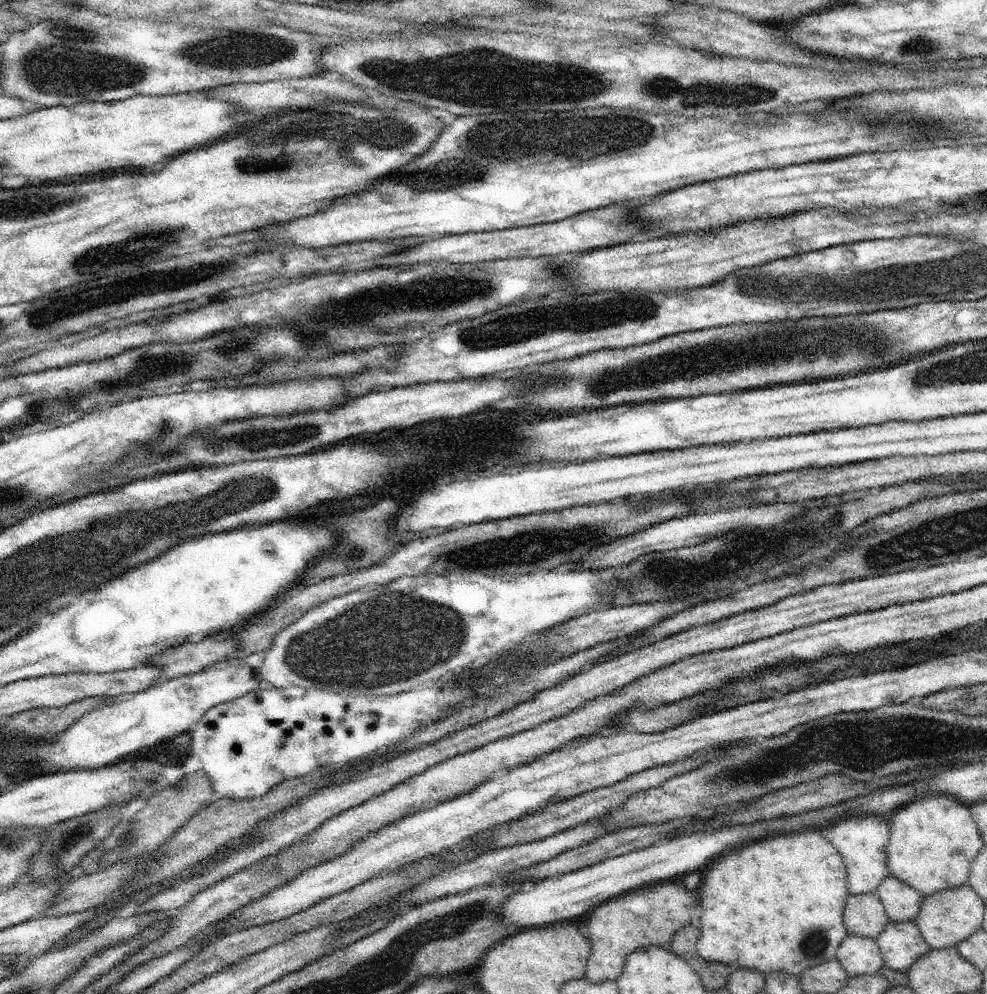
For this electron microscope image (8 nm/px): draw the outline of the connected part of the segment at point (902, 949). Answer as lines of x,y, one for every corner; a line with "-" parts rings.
914,921
899,924
889,922
875,942
885,966
901,973
906,973
918,958
931,950

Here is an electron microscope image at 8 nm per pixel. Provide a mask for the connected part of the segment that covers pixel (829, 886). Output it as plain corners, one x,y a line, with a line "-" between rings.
807,829
800,833
787,833
781,836
767,837
765,840
755,841
753,844
747,845
742,849
732,850
720,857
722,858
718,864
711,864
714,868
706,874
702,886
698,888
700,890
698,892
700,894
698,905
702,907
702,916
700,916
702,927
699,930
700,937
697,941
697,952
703,960
726,964
733,971
749,969
766,976
770,972
784,970
784,972
790,972
790,975
800,978
807,969
837,959
838,950
841,948
844,938
849,935
843,922
843,911
850,895
847,890
847,871
842,856
829,841
825,840
824,831

